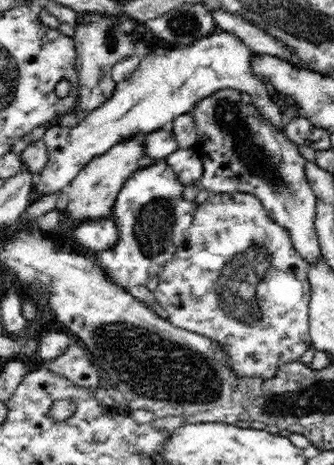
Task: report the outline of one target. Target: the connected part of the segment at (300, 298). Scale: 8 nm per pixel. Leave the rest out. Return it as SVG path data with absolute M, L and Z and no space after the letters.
M244 192L210 193L205 202L197 205L192 226L187 229L185 240L177 248L175 256L172 260L166 262L164 269L158 273L159 283L153 294L158 304L168 313L167 319L176 328L203 333L204 336L214 337L215 340L220 341L226 347L228 355L231 356L233 368L239 376L271 378L276 376L276 368L279 368L282 364L295 363L311 347L311 336L309 335L309 301L311 298L311 287L308 280L309 266L310 264L302 259L295 246L292 245L288 232L271 219L259 197Z

